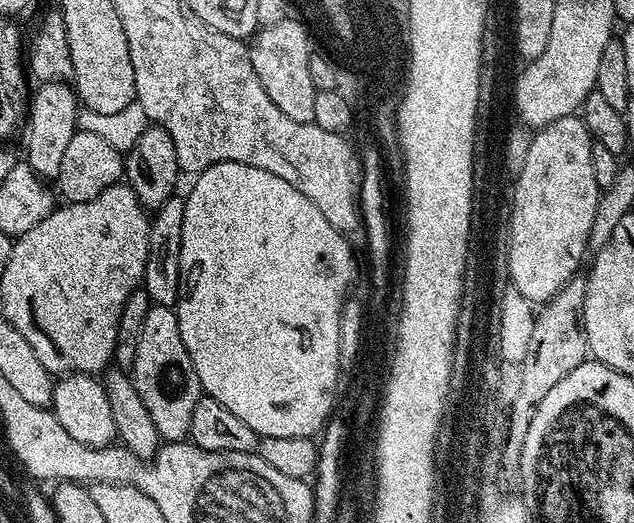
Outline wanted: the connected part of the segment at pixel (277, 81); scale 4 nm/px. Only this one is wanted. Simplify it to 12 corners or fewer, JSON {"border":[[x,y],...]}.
{"border":[[294,17],[261,28],[252,69],[276,109],[313,123],[312,48]]}

